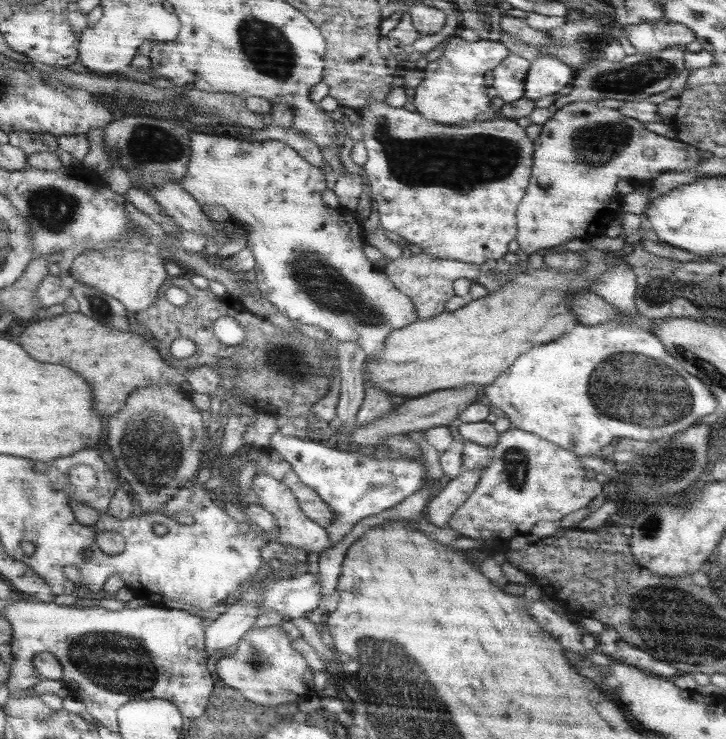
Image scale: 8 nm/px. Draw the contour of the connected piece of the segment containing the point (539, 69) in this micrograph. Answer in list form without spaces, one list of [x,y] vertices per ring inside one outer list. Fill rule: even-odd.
[[[540,54],[529,63],[524,81],[524,99],[535,100],[539,97],[555,95],[569,85],[574,77],[573,70],[558,58]]]

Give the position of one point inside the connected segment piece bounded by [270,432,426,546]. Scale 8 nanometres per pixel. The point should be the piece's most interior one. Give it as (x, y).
(357, 484)

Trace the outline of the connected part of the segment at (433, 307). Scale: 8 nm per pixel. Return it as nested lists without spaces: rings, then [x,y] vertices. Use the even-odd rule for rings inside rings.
[[[413,250],[408,258],[400,256],[389,262],[383,271],[394,282],[398,290],[403,291],[403,294],[409,295],[413,300],[418,310],[418,320],[434,318],[441,314],[445,300],[453,296],[453,290],[451,290],[453,280],[467,278],[467,280],[477,281],[477,278],[490,278],[488,275],[490,272],[481,270],[479,265],[457,262],[455,259],[433,258],[419,250]]]

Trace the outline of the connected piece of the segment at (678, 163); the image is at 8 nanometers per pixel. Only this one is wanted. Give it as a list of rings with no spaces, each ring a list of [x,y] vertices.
[[[598,101],[591,102],[569,102],[569,104],[563,105],[558,108],[551,118],[548,118],[542,125],[539,135],[533,140],[533,152],[532,152],[532,165],[530,170],[530,177],[525,189],[525,196],[521,198],[521,202],[518,202],[516,206],[515,222],[516,233],[514,239],[517,240],[518,249],[521,252],[529,255],[531,252],[537,252],[537,250],[543,250],[543,248],[553,248],[557,246],[566,246],[565,242],[569,240],[580,240],[580,238],[589,238],[594,236],[597,232],[603,230],[603,222],[607,222],[613,212],[617,212],[617,204],[620,204],[621,196],[615,191],[615,182],[617,180],[645,180],[650,182],[656,176],[659,176],[662,172],[675,171],[683,172],[688,168],[697,168],[698,164],[702,161],[699,157],[697,149],[694,146],[685,144],[677,139],[669,139],[661,135],[657,135],[643,126],[642,123],[627,118],[622,114],[619,114],[615,109],[603,107]]]

